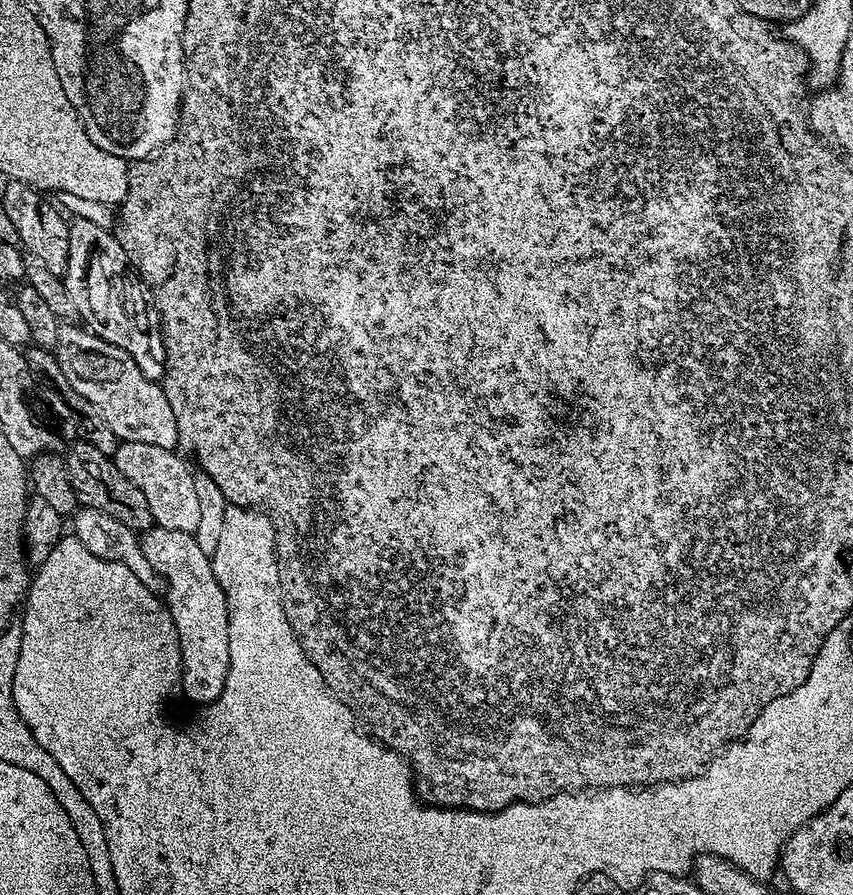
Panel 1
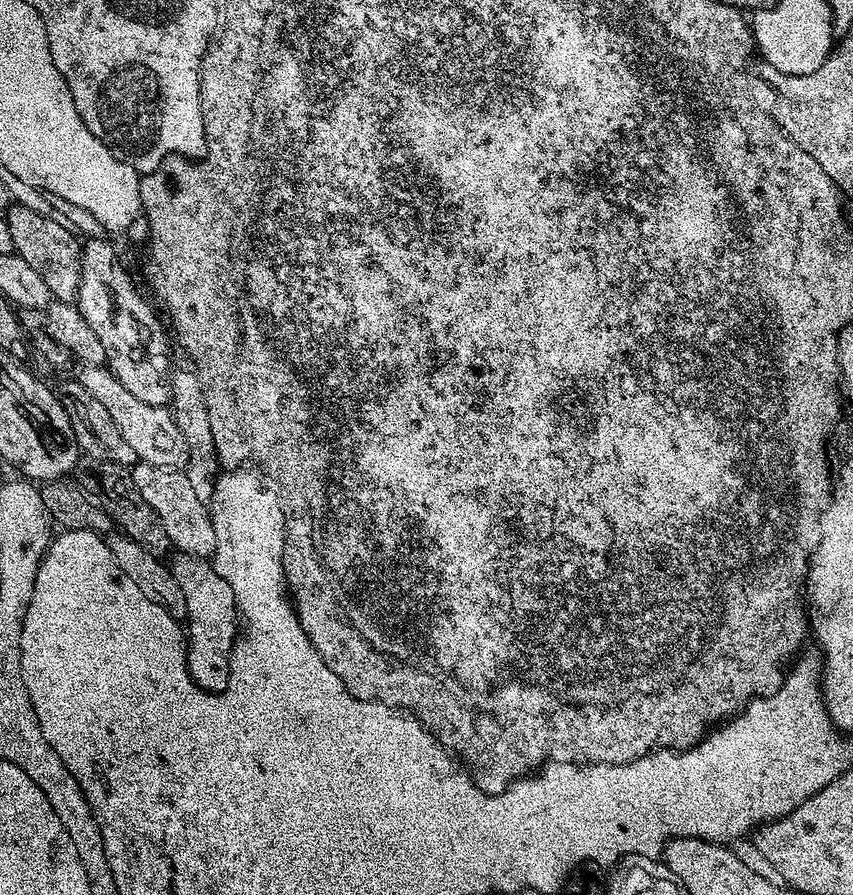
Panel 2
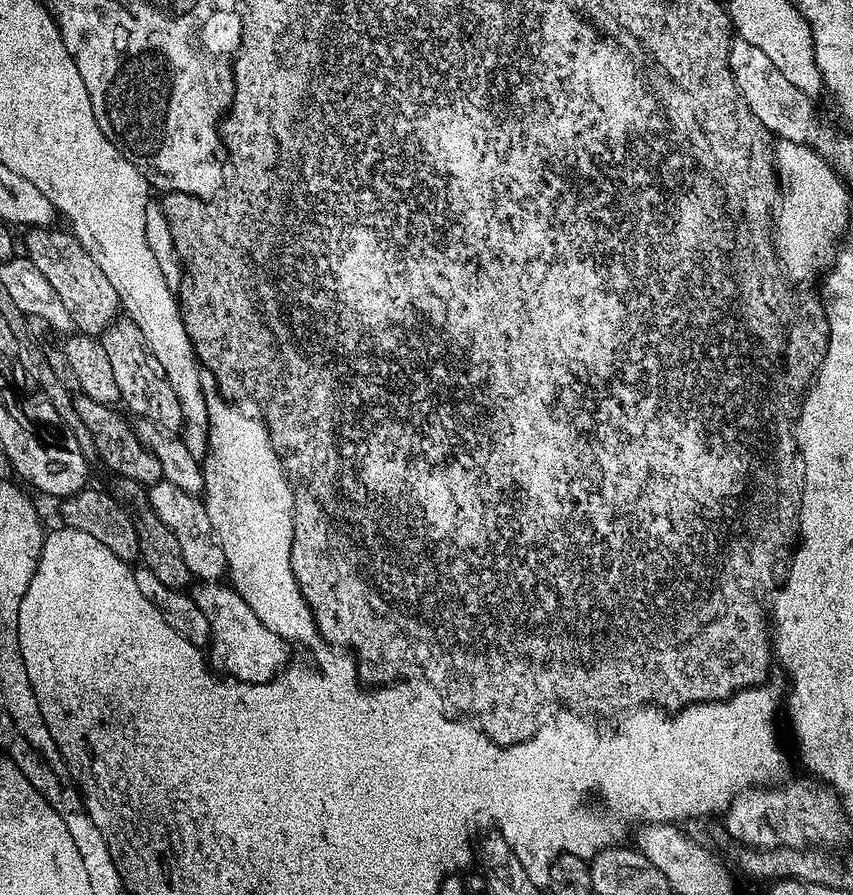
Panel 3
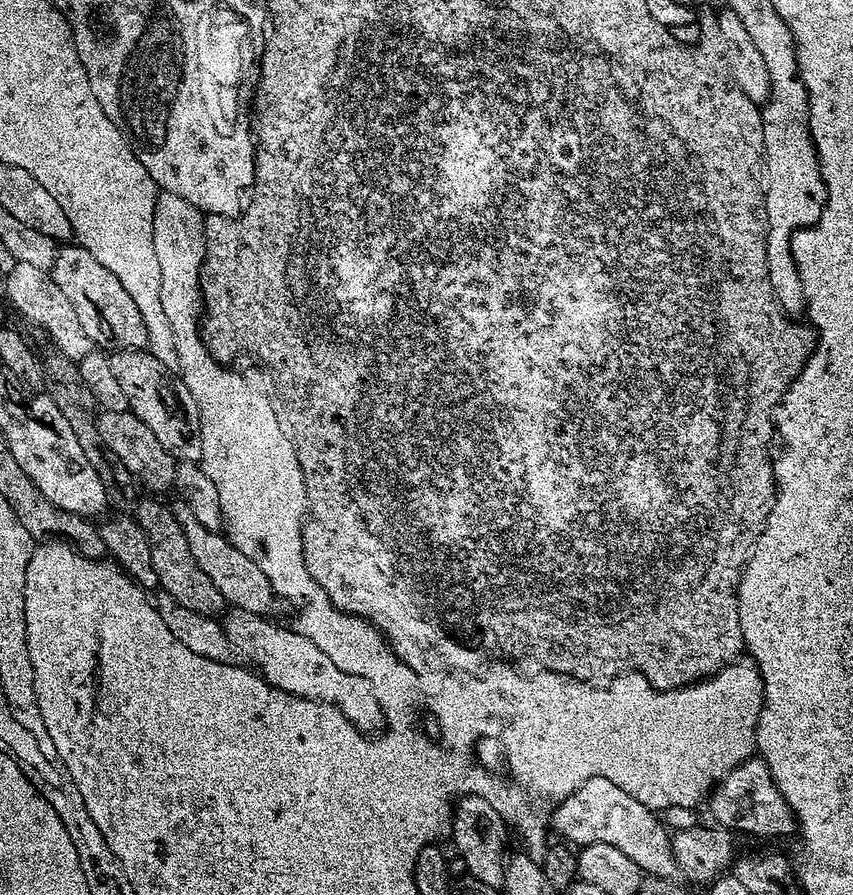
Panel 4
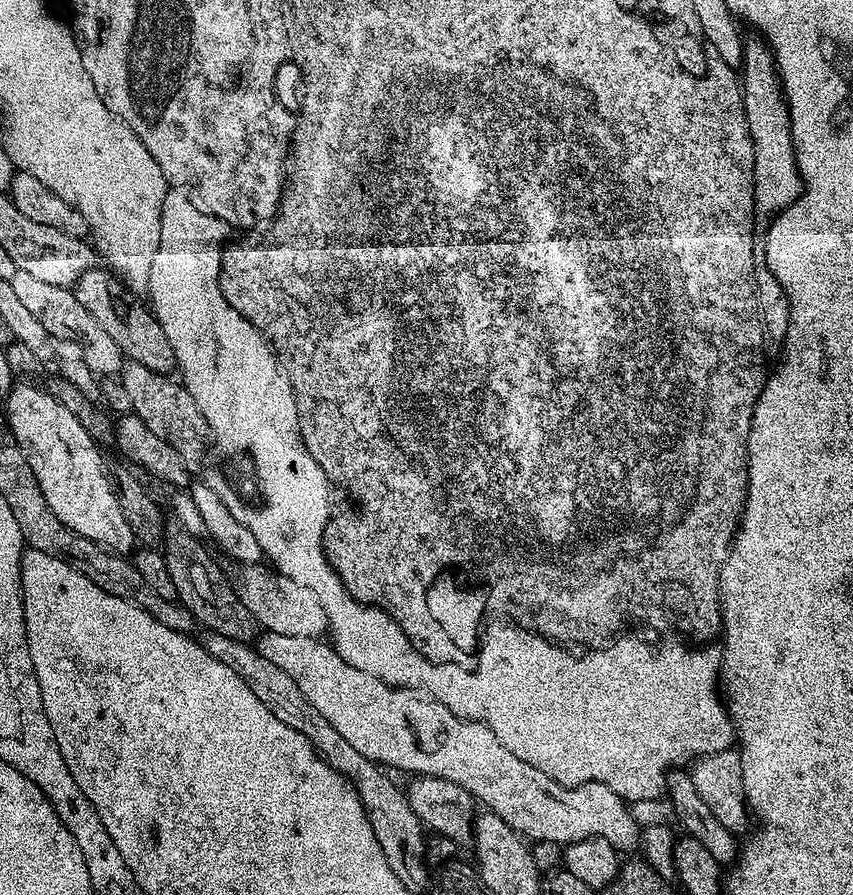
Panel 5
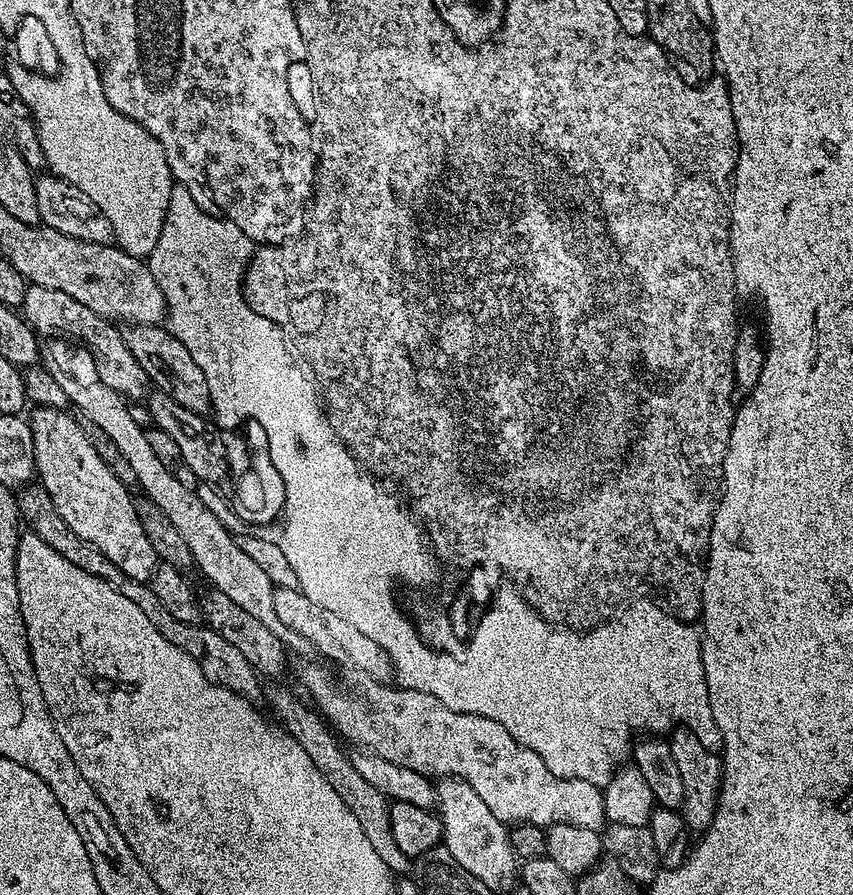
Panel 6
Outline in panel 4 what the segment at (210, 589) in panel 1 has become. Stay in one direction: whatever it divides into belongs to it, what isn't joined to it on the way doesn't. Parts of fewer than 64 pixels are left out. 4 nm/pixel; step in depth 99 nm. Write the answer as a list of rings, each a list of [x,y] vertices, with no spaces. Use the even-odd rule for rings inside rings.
[[[232,608],[225,611],[222,616],[224,633],[226,638],[230,638],[230,646],[233,653],[241,661],[247,662],[259,675],[271,684],[279,692],[286,692],[289,696],[301,696],[303,700],[318,700],[321,704],[330,704],[339,708],[340,713],[346,717],[358,731],[365,734],[375,733],[376,728],[384,723],[384,712],[380,708],[380,703],[376,697],[376,691],[371,682],[368,681],[367,675],[360,672],[343,672],[326,654],[320,649],[320,645],[312,641],[311,635],[304,636],[295,627],[279,628],[268,616],[259,616],[253,612],[247,612],[241,608]]]

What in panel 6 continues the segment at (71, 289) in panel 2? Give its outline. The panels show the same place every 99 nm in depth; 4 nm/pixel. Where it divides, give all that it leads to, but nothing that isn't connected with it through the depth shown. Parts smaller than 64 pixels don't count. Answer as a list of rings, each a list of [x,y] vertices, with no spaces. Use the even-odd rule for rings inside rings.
[[[133,324],[123,329],[122,335],[130,354],[138,358],[138,366],[142,366],[149,381],[159,391],[186,406],[186,410],[194,410],[202,417],[209,415],[212,403],[210,386],[206,386],[206,374],[202,374],[202,366],[194,362],[190,350],[186,350],[186,346],[182,346],[182,342],[178,342],[167,327],[160,324]]]

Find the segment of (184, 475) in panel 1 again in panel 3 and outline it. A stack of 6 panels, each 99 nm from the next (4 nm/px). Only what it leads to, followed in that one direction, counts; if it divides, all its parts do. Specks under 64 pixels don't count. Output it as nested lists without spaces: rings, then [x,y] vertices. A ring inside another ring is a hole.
[[[160,480],[148,488],[148,501],[153,510],[166,522],[170,534],[178,538],[178,547],[182,550],[182,558],[186,558],[186,566],[191,570],[193,577],[200,582],[216,582],[225,575],[228,563],[226,554],[216,537],[214,526],[210,526],[210,514],[206,514],[206,506],[200,496],[186,494],[174,482]]]

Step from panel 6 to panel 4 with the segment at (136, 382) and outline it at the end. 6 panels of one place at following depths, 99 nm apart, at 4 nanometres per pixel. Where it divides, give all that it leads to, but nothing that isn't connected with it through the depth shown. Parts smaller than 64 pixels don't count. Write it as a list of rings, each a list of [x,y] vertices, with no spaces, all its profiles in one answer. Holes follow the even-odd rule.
[[[22,262],[14,266],[3,277],[4,292],[12,303],[12,308],[20,316],[25,316],[36,328],[41,328],[50,339],[53,340],[55,351],[70,358],[74,362],[86,358],[94,350],[91,338],[82,330],[82,322],[78,322],[78,313],[74,306],[70,306],[70,298],[58,290],[58,286],[52,281],[51,275],[45,269],[38,266],[30,266],[30,262]]]

